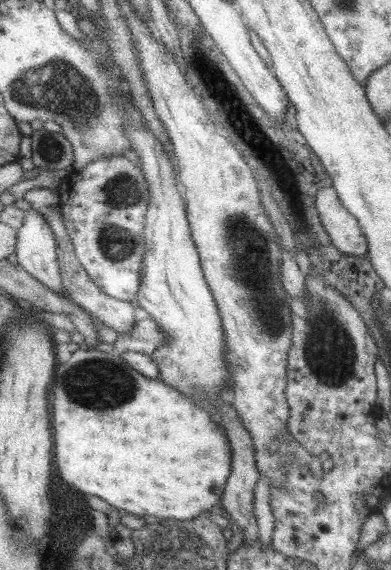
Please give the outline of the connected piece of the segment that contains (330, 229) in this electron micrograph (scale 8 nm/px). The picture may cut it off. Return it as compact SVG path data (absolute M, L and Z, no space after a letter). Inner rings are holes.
M329 186L319 191L317 209L335 250L355 257L368 253L368 243L359 221L340 203L335 188Z

